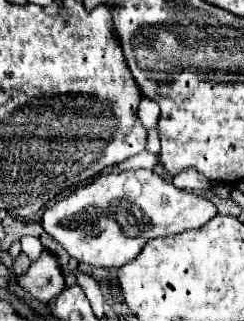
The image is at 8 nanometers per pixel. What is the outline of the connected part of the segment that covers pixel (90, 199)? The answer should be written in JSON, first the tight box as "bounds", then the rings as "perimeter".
{"bounds":[42,170,218,268],"perimeter":[[[132,170],[132,172],[108,172],[98,176],[94,182],[76,188],[68,198],[56,202],[42,216],[42,228],[78,262],[92,264],[96,268],[122,268],[134,260],[144,244],[158,236],[174,236],[186,230],[202,228],[208,220],[218,214],[216,206],[200,194],[180,190],[174,184],[162,180],[154,170]]]}

